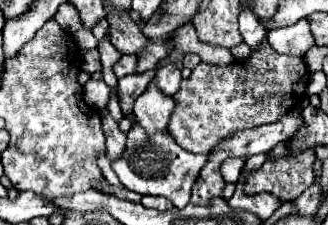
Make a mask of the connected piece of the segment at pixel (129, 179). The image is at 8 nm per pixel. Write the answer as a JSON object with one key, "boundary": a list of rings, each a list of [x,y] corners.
{"boundary":[[[138,123],[126,133],[126,149],[124,153],[112,161],[112,171],[118,175],[120,183],[136,191],[140,195],[162,195],[174,203],[174,207],[182,209],[190,203],[190,189],[206,163],[206,155],[194,155],[182,149],[168,131],[158,131],[148,135],[144,127]]]}

